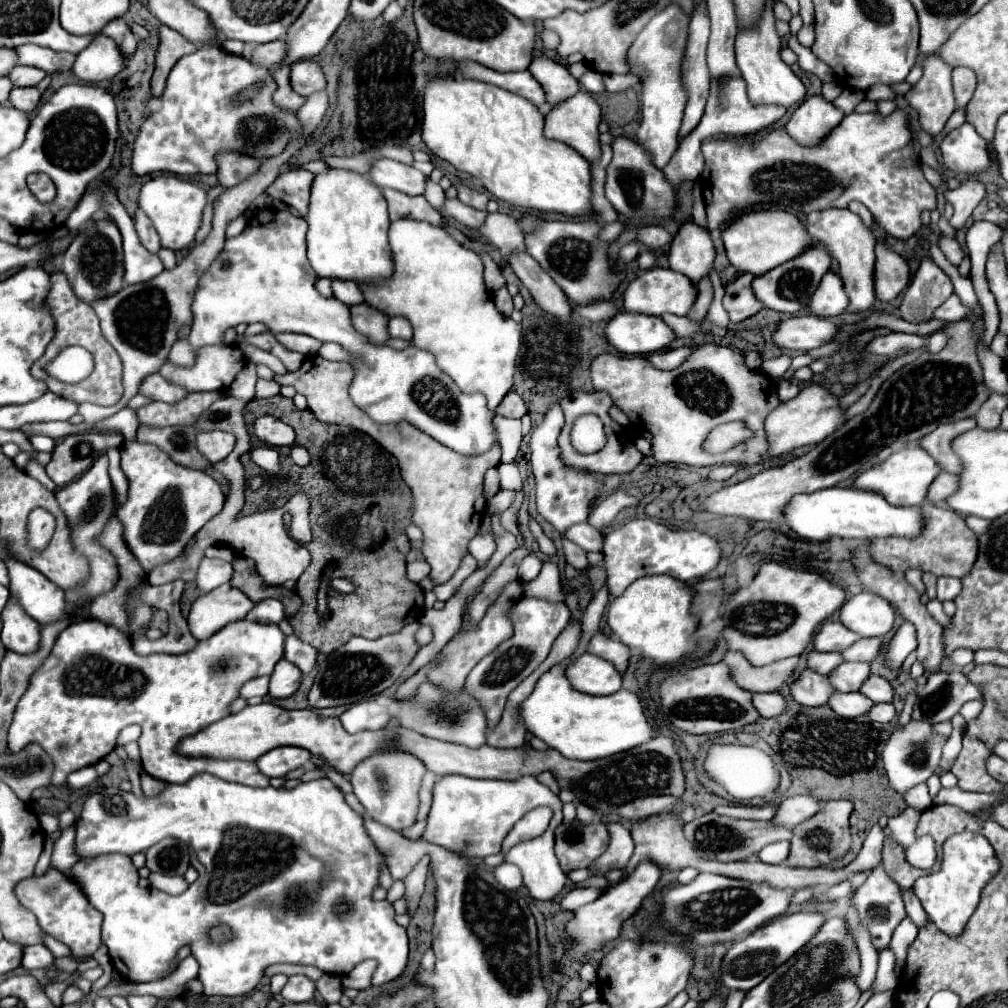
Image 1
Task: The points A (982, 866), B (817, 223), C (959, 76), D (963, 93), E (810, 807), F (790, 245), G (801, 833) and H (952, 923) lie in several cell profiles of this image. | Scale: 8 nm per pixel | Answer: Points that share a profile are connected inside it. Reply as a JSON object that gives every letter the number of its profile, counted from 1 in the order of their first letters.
{"A":1,"B":2,"C":3,"D":3,"E":4,"F":5,"G":6,"H":1}

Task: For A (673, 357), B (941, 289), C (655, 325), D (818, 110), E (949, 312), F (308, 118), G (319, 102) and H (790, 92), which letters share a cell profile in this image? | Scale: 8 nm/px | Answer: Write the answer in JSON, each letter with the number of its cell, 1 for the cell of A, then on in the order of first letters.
{"A":1,"B":2,"C":3,"D":4,"E":5,"F":6,"G":6,"H":7}

